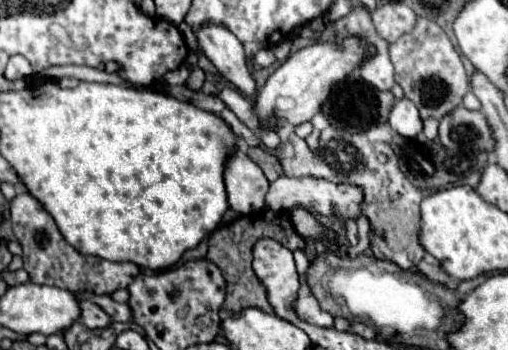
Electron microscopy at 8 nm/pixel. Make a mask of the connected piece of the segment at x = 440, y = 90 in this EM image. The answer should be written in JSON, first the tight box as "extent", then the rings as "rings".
{"extent":[389,18,469,120],"rings":[[[417,18],[417,26],[413,32],[403,34],[397,42],[389,46],[391,62],[395,66],[395,80],[403,88],[405,96],[419,108],[421,118],[437,118],[441,120],[447,112],[459,106],[461,98],[469,92],[467,72],[463,68],[461,56],[455,46],[441,30],[439,24],[427,18]]]}

